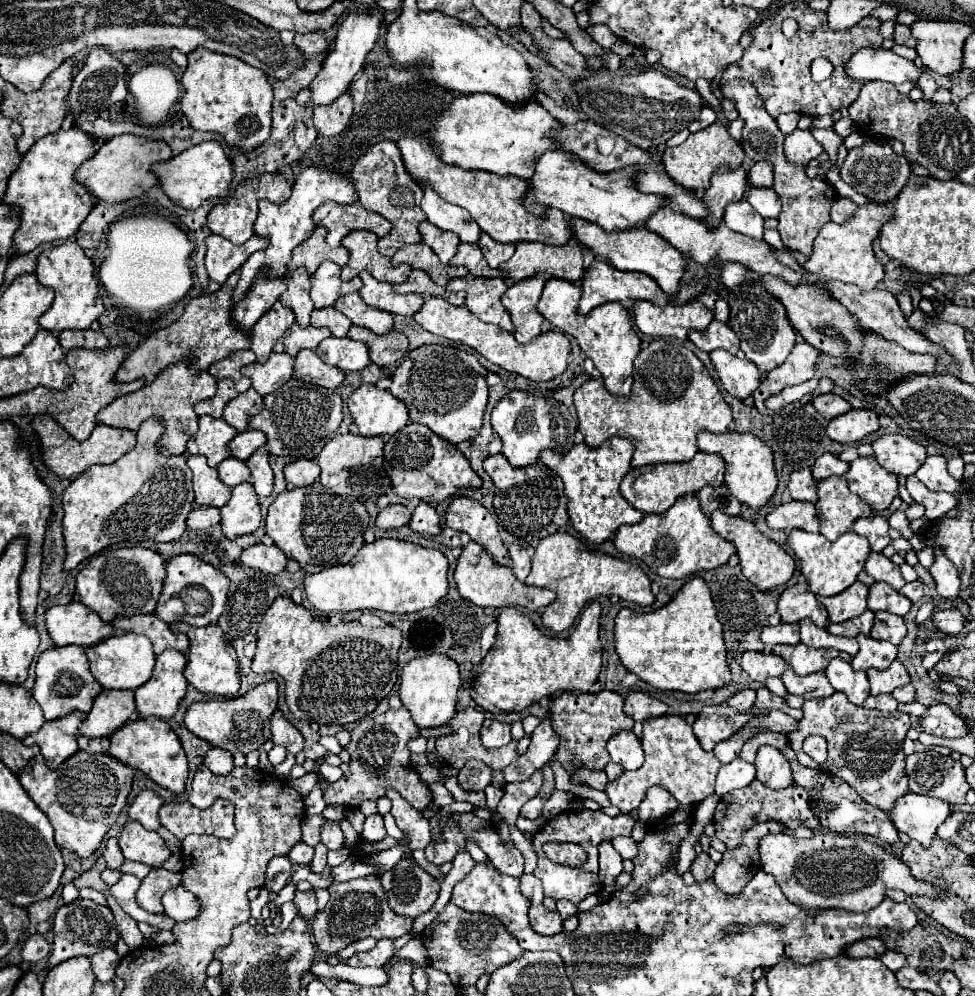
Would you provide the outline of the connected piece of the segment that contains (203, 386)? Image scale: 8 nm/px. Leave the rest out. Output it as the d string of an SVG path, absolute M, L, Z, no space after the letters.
M176 363L168 369L164 369L164 373L160 373L152 385L146 385L132 395L118 397L112 405L100 409L96 415L96 423L108 425L108 427L118 427L118 429L138 429L138 425L142 421L156 417L156 419L164 421L164 427L166 427L164 435L156 443L158 451L166 457L182 455L186 451L188 439L198 431L198 417L194 413L194 405L198 401L210 399L214 395L214 391L216 391L216 379L208 371L194 377L184 363Z

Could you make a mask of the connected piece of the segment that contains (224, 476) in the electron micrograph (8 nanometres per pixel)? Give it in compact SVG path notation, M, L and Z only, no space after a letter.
M228 457L224 463L218 465L218 475L220 475L220 481L228 487L236 487L244 481L250 481L250 473L248 473L246 463L240 463L234 457Z

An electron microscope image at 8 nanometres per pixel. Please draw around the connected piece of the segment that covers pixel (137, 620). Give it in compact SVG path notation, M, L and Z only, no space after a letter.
M156 615L118 617L112 621L112 625L124 631L130 631L130 633L146 635L154 645L156 655L166 649L178 649L182 653L188 653L188 647L190 647L190 641L186 635L174 635L170 627L164 621L160 621Z

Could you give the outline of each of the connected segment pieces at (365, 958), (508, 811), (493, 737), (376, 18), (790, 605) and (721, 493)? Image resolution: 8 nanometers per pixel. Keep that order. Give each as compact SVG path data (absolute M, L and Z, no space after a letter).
M378 941L372 951L356 953L346 963L350 967L382 967L394 955L394 941Z
M536 771L528 781L520 781L520 783L506 783L504 785L504 797L502 801L498 803L496 811L498 815L502 817L504 823L508 825L514 825L516 817L520 815L520 809L526 801L530 801L538 789L540 789L540 771Z
M486 719L484 725L482 725L482 741L484 741L484 747L504 747L512 741L510 737L510 725L506 723L500 723L496 719Z
M380 7L372 9L370 13L350 13L350 15L346 15L342 25L338 27L338 37L334 41L334 47L332 47L332 51L326 55L326 59L322 63L322 71L316 75L316 79L310 85L312 97L306 103L308 107L314 109L314 107L320 107L320 105L330 105L342 93L348 91L352 79L364 67L364 59L366 59L368 51L374 47L374 41L380 35L382 21L384 21L384 13L382 13Z
M794 585L784 589L778 601L778 613L784 623L798 623L802 619L810 619L818 627L828 625L826 609L816 601L816 595L812 595L806 585Z
M704 487L698 491L698 501L700 501L700 509L704 515L712 515L714 511L722 511L726 515L740 515L740 501L736 501L728 489L722 487Z

